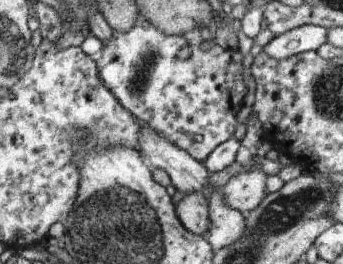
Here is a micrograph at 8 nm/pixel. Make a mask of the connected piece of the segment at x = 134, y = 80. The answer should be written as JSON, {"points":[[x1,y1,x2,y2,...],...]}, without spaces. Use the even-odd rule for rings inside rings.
{"points":[[139,17,129,31,113,31,96,62,104,84,120,99,127,111,139,122,152,127,201,162,205,163,209,155,229,141,237,131,237,113,241,111,248,91,243,82,243,57,237,49,219,45,208,27,193,29,185,35,167,36,156,29,155,25],[184,47,189,47,191,55,181,60,177,53]]}

